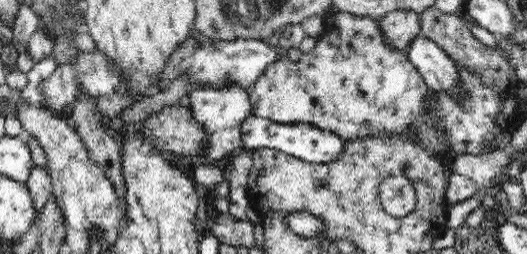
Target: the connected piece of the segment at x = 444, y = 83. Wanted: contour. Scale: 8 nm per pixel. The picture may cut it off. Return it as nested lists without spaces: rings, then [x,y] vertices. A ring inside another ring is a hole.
[[[423,35],[415,36],[415,39],[412,39],[407,47],[407,54],[409,61],[412,61],[412,64],[417,67],[417,72],[419,72],[421,78],[425,79],[425,84],[431,91],[446,91],[450,95],[458,97],[458,99],[463,97],[463,88],[459,86],[461,78],[459,78],[459,72],[457,72],[453,59],[435,42]]]

